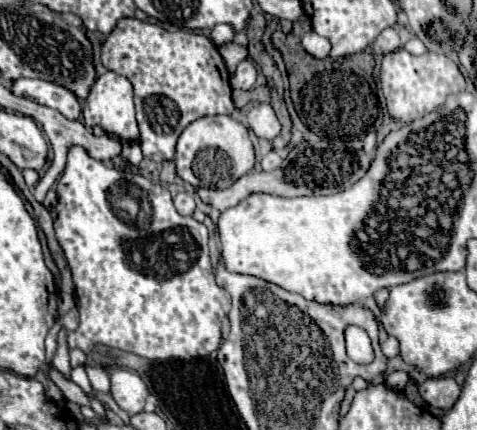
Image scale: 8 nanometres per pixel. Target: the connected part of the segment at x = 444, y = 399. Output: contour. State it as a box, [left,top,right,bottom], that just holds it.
[418,376,460,410]

